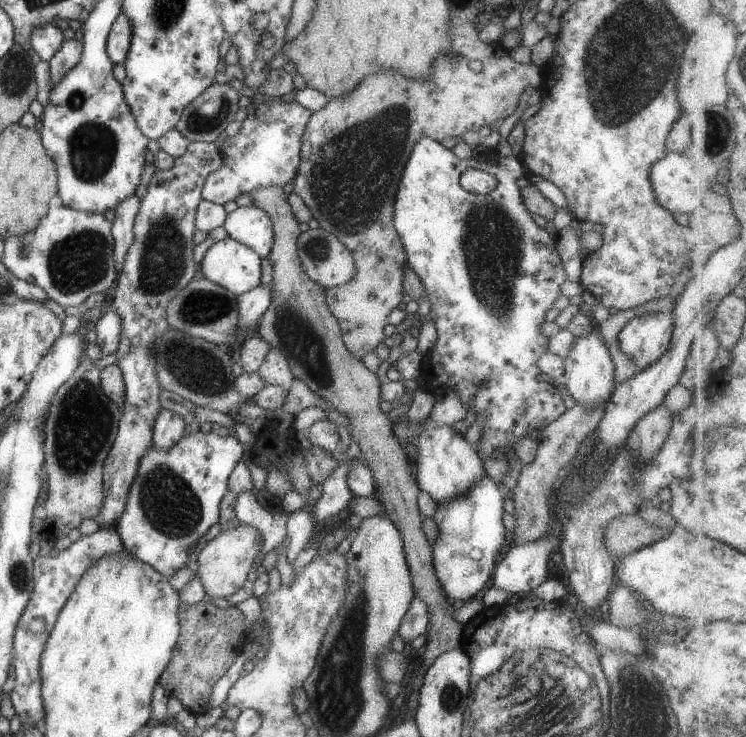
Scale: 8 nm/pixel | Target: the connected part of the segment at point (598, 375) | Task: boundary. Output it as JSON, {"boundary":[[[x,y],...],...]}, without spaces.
{"boundary":[[[593,325],[593,330],[587,336],[574,338],[571,350],[563,359],[563,374],[560,381],[565,385],[567,394],[577,404],[583,404],[587,408],[597,408],[606,404],[610,397],[613,386],[613,365],[609,358],[609,351],[599,336],[598,330]]]}

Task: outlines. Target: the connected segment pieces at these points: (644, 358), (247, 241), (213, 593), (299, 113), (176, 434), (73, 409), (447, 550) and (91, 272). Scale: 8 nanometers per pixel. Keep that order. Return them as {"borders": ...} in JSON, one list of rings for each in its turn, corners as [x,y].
{"borders":[[[[671,312],[641,314],[621,327],[617,333],[617,348],[642,371],[668,349],[672,330]]],[[[237,207],[226,213],[222,224],[233,240],[247,246],[260,256],[267,258],[273,244],[273,226],[270,218],[260,208]]],[[[243,523],[237,524],[231,530],[223,530],[215,538],[208,541],[198,552],[192,565],[194,574],[197,574],[205,594],[211,599],[226,599],[231,596],[245,582],[253,562],[257,561],[256,557],[259,555],[261,546],[262,538],[259,530]]],[[[253,94],[239,131],[219,146],[223,164],[219,170],[207,174],[200,198],[223,206],[239,194],[251,192],[254,188],[281,187],[290,182],[299,166],[300,136],[311,113],[297,102],[284,103],[279,97]]],[[[159,409],[152,426],[152,446],[169,450],[183,436],[183,418],[171,410]]],[[[83,355],[71,376],[57,388],[51,396],[51,406],[45,424],[45,460],[43,460],[45,476],[45,500],[37,496],[33,506],[33,520],[31,520],[30,542],[38,543],[40,540],[55,542],[61,536],[67,536],[69,530],[78,528],[81,520],[94,518],[101,508],[103,500],[103,463],[115,438],[120,419],[120,407],[111,402],[99,384],[101,371],[95,362]]],[[[486,476],[467,492],[436,502],[432,519],[437,526],[437,538],[429,542],[433,574],[443,594],[454,604],[471,600],[491,578],[495,556],[505,543],[502,496],[502,489]]],[[[56,199],[33,232],[5,240],[1,260],[11,276],[39,286],[63,308],[77,306],[91,294],[109,291],[118,275],[113,262],[110,222],[102,214],[71,210]]]]}

